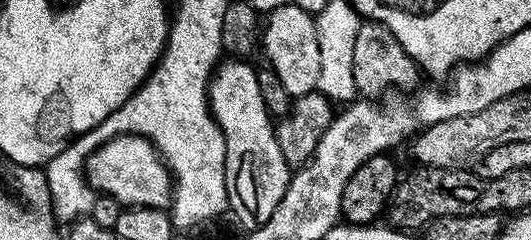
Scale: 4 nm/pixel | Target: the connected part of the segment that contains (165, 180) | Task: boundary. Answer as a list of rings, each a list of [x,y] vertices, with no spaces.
[[[116,135],[107,140],[85,162],[85,178],[94,192],[115,197],[125,207],[168,208],[175,194],[170,168],[144,135]]]

